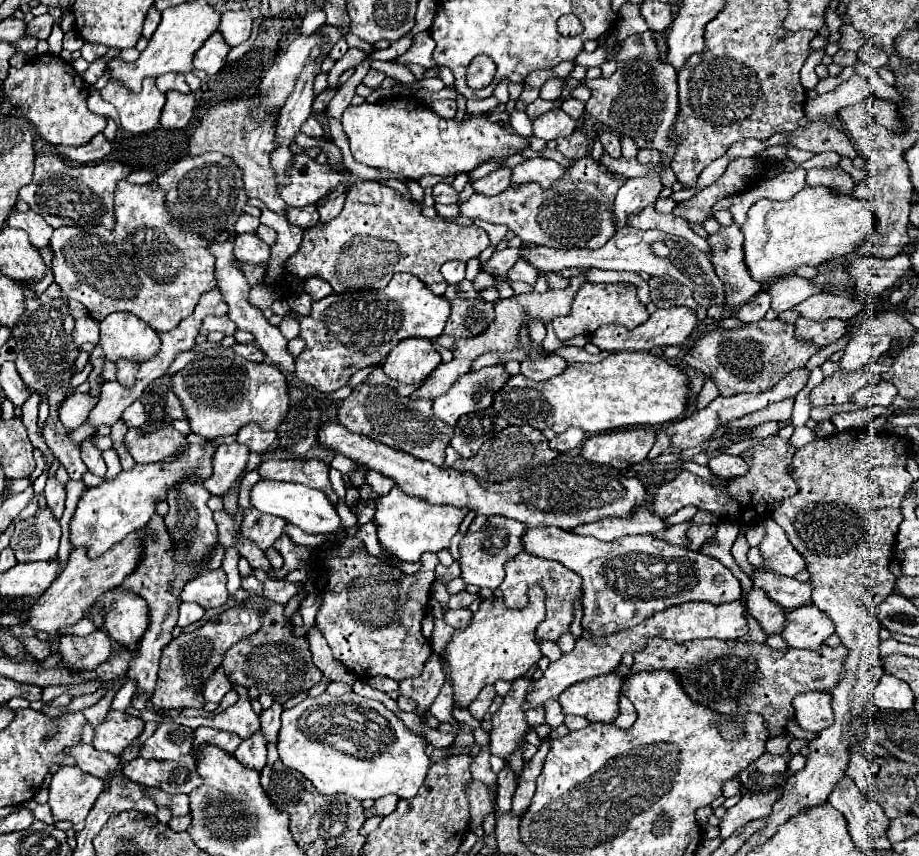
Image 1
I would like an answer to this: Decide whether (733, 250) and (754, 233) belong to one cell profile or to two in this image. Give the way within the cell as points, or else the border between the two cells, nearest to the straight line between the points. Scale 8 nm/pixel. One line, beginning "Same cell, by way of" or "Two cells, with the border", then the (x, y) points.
Two cells, with the border (740, 226), (744, 235), (744, 264), (747, 266), (751, 277), (754, 277), (757, 283), (764, 286)

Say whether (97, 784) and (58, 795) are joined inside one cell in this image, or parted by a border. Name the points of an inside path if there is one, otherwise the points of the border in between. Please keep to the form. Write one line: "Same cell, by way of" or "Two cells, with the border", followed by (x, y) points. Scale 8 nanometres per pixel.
Same cell, by way of (77, 789)

